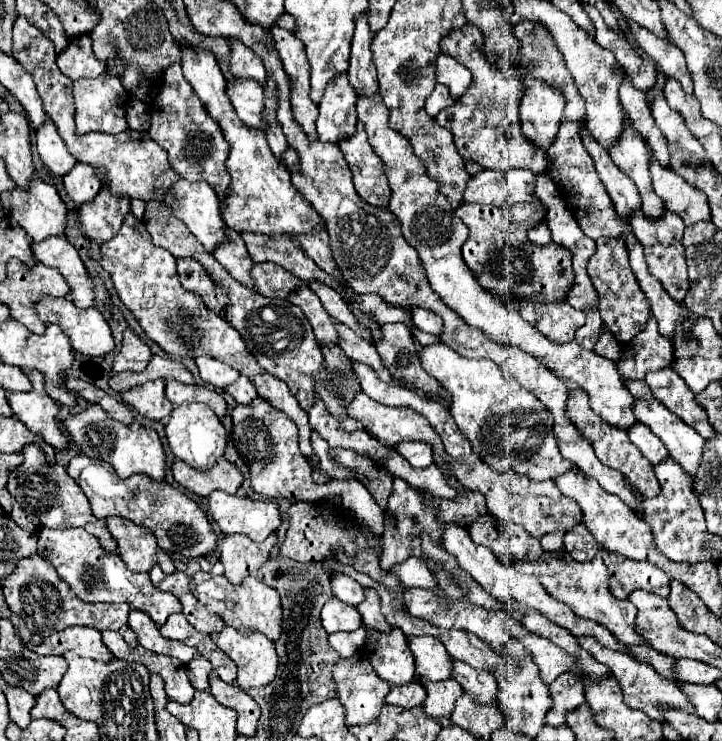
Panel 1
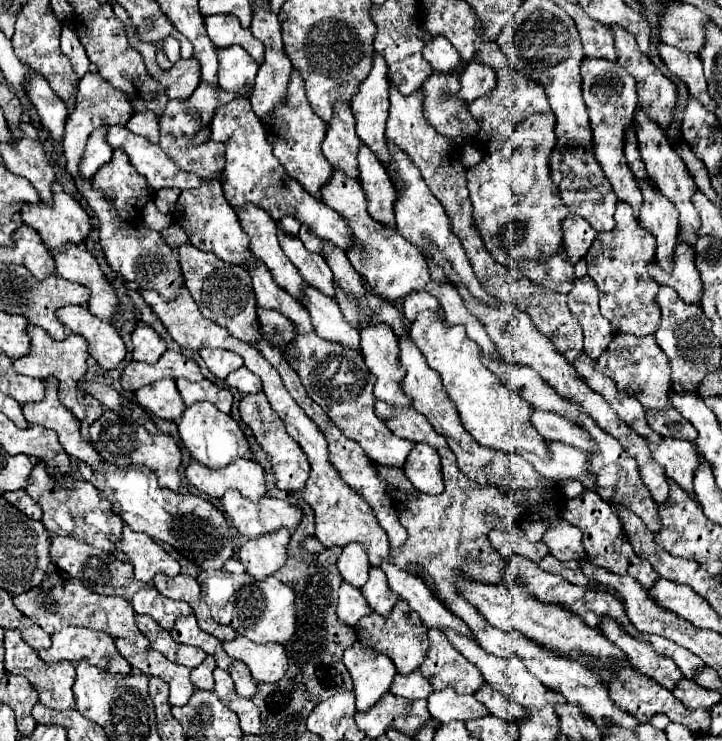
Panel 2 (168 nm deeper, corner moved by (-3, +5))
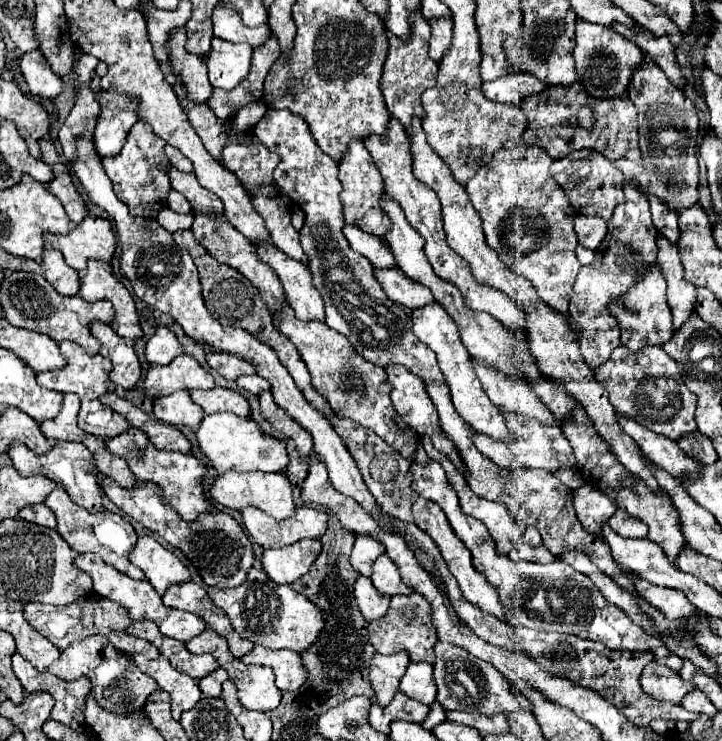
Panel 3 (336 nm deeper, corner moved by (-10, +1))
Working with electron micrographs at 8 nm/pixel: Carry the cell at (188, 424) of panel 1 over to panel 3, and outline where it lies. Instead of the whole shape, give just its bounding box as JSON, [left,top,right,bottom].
[197,413,289,473]

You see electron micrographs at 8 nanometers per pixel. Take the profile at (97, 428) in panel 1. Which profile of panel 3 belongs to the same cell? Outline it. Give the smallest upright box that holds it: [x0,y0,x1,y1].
[107,427,211,521]

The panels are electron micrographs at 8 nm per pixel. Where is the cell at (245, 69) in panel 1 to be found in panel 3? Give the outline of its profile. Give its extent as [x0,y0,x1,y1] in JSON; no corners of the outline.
[213,3,271,47]

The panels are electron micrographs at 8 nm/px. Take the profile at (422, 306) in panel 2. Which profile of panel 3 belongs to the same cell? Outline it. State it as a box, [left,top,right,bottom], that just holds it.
[373,267,433,309]

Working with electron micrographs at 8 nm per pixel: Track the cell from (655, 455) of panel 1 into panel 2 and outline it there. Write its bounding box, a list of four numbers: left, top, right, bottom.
[648,437,698,495]

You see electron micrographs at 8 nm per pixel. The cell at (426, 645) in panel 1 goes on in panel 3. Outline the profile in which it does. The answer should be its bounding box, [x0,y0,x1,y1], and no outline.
[433,641,533,715]

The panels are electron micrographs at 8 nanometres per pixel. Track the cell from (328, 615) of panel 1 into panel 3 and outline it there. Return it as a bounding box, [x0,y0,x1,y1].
[355,575,389,621]

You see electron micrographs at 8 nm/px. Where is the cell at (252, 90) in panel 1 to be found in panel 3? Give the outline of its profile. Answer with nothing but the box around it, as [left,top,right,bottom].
[203,37,251,91]

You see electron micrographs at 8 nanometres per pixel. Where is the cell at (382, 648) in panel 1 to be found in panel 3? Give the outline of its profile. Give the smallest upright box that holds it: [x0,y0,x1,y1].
[369,591,437,663]

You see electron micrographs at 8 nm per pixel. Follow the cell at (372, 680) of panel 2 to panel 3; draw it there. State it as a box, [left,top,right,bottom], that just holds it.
[369,651,409,705]

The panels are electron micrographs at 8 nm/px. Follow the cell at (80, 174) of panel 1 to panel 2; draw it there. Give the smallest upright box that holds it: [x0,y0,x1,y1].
[80,127,112,181]

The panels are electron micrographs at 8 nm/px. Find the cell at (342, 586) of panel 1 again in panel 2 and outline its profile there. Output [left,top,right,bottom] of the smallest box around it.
[336,543,368,589]

